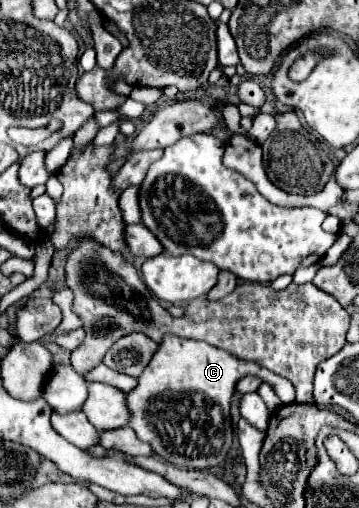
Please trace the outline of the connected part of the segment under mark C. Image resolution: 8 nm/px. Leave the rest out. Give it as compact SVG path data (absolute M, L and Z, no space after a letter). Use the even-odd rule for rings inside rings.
M164 336L154 360L138 378L138 386L128 394L128 408L132 408L132 424L140 440L152 444L154 452L180 468L206 470L220 466L232 448L234 430L230 418L230 400L236 384L244 376L260 376L269 383L284 405L295 402L295 388L287 379L276 376L256 362L240 360L226 350L214 348L206 342L184 340L178 336ZM178 396L196 396L184 408L176 408Z

